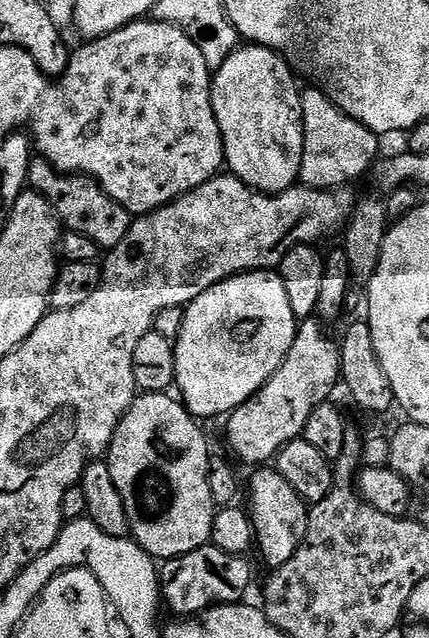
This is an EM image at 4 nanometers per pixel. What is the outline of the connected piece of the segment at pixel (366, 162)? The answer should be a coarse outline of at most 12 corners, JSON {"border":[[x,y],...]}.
{"border":[[320,88],[297,104],[299,180],[339,190],[372,171],[380,137]]}

